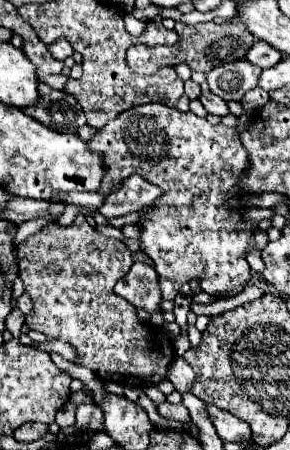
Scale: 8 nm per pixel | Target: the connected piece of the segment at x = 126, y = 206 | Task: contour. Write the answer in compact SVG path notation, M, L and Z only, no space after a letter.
M131 175L129 179L125 179L123 187L101 205L99 213L107 219L121 217L131 211L141 211L141 209L153 205L155 199L159 199L159 195L163 195L163 193L155 185L151 185L149 181L145 181L139 175Z

